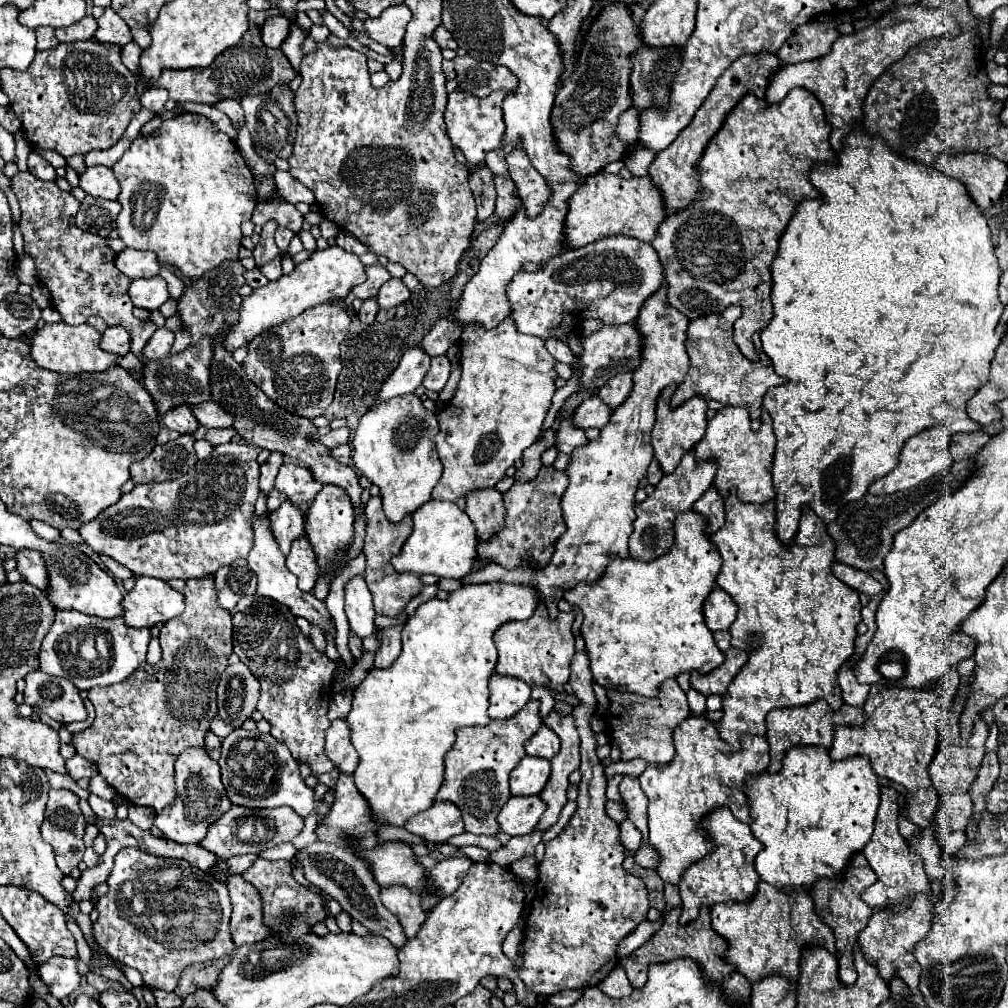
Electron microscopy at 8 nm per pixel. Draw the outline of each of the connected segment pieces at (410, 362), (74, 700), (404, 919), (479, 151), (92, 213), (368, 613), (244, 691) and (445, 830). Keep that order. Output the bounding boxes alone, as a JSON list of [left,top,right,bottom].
[[375,346,431,402],[23,670,87,724],[379,884,427,938],[445,90,509,172],[75,196,121,238],[345,576,375,638],[219,664,259,728],[405,802,465,844]]

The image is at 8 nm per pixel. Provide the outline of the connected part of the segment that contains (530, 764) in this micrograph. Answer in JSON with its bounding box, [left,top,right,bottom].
[511,756,551,796]

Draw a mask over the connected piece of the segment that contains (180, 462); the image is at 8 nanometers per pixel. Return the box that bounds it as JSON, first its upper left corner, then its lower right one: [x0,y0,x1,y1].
[129,434,197,484]

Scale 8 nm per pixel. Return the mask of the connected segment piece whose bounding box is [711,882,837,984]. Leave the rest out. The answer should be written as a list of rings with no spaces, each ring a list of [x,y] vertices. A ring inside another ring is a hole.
[[[761,882],[751,904],[715,904],[711,908],[711,928],[729,944],[725,962],[753,984],[773,974],[793,978],[793,968],[797,968],[801,950],[807,946],[819,946],[831,954],[837,952],[833,932],[815,916],[813,900],[801,888],[777,890]]]

